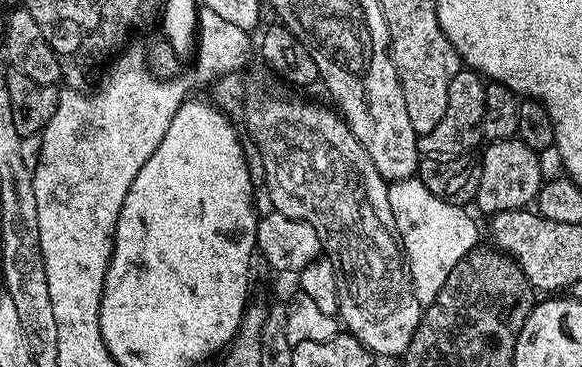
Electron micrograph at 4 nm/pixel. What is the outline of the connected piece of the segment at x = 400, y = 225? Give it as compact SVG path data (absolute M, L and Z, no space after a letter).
M416 175L405 181L392 182L389 185L389 202L413 298L423 307L430 305L435 295L439 295L447 275L451 275L451 267L478 248L477 225L468 208L431 195Z

